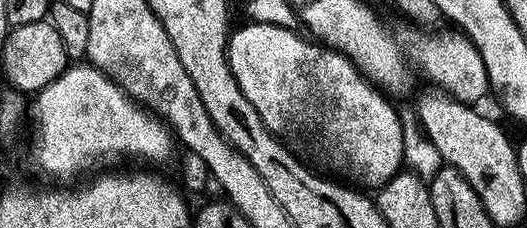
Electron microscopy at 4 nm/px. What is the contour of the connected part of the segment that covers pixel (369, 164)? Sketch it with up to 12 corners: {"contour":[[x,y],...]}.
{"contour":[[245,22],[228,65],[274,134],[372,190],[402,122],[343,53]]}

